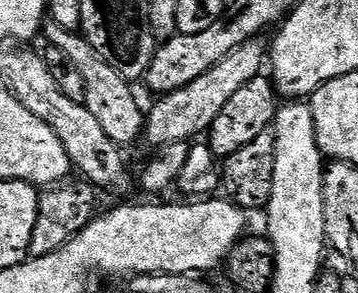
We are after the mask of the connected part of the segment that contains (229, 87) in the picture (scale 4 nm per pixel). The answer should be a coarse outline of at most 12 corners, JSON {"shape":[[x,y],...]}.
{"shape":[[244,42],[208,74],[159,95],[145,143],[209,133],[240,86],[263,75],[268,44]]}

